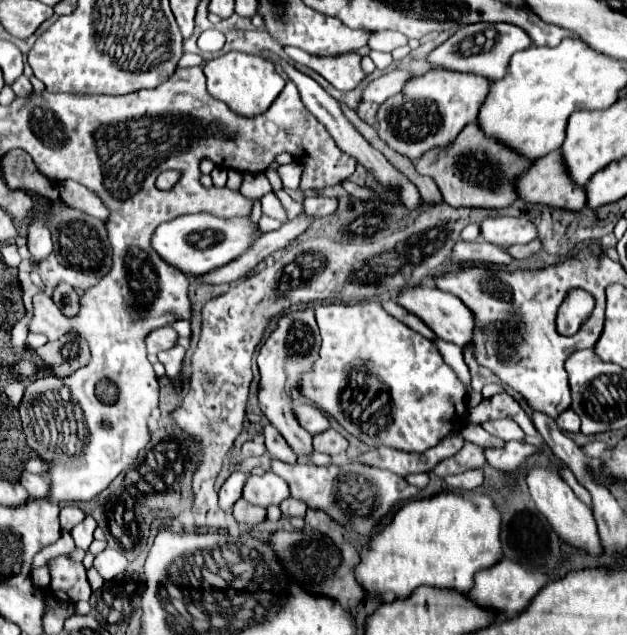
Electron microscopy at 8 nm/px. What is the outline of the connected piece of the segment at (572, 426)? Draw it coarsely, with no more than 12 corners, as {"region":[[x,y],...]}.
{"region":[[567,409],[557,419],[561,431],[579,433],[579,417]]}

